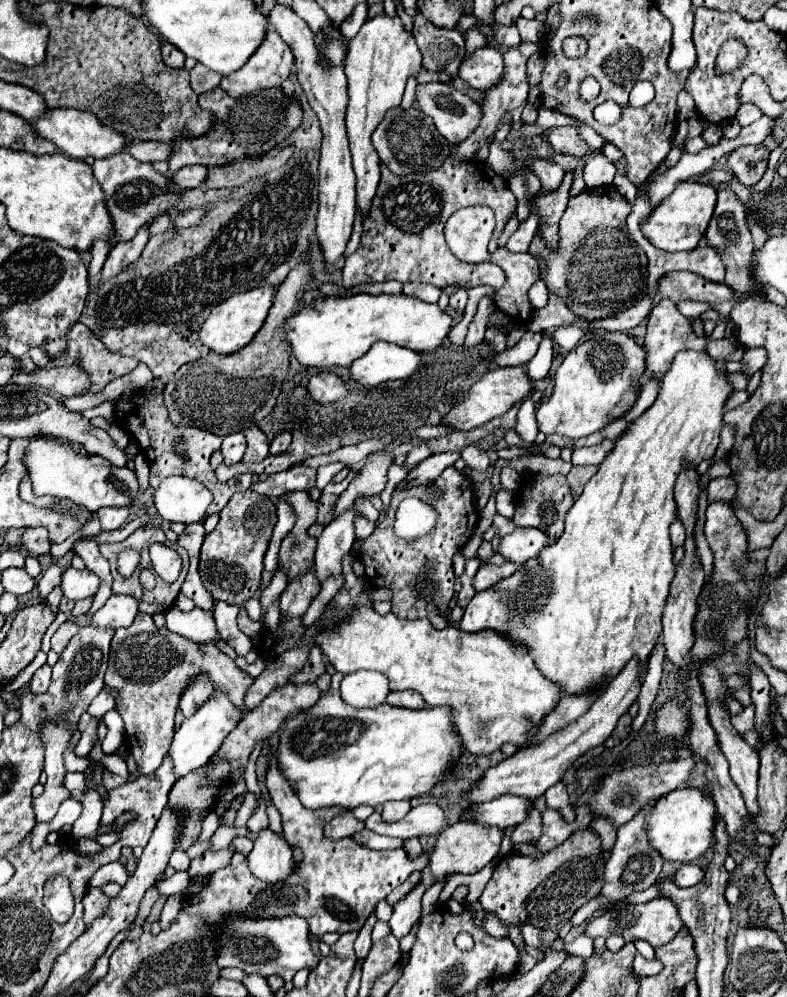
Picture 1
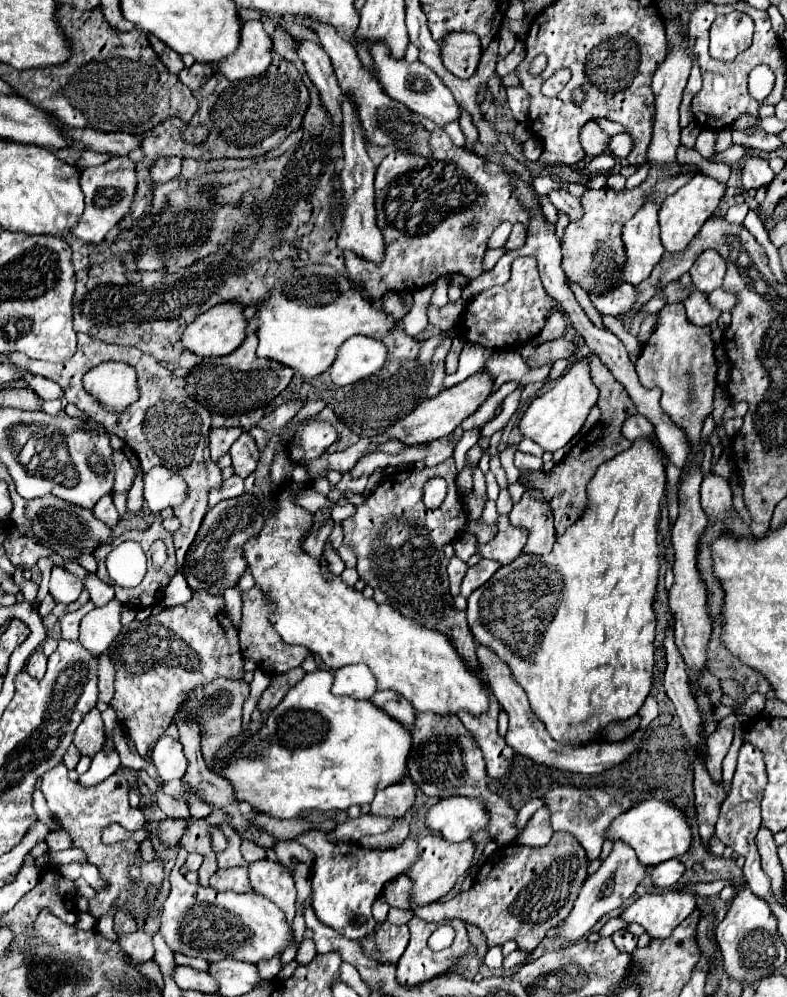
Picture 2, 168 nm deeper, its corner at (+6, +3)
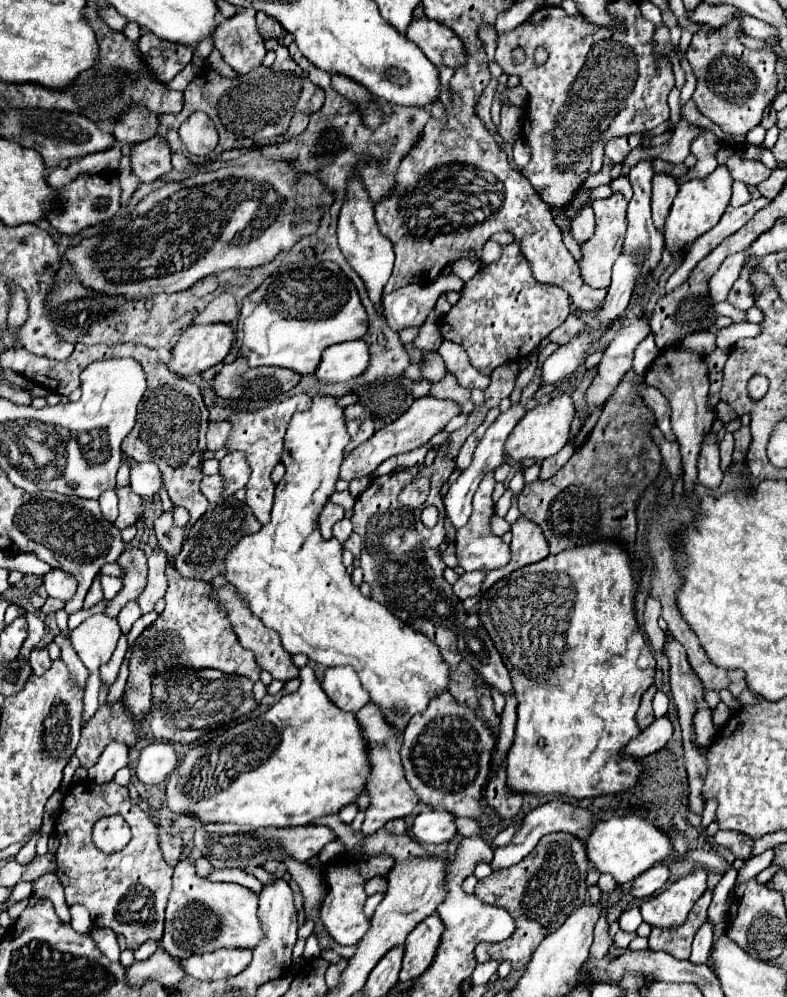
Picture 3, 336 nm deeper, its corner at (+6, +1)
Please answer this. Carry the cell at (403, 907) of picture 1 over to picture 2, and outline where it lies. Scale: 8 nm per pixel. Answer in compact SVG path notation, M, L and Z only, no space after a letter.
M383 922L379 926L379 930L375 932L377 938L377 946L381 950L381 962L389 962L389 964L397 964L397 960L401 958L407 940L409 940L409 928L405 924L397 926L391 922Z

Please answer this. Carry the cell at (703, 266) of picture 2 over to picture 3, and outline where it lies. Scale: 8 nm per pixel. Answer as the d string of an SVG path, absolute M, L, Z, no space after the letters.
M737 252L737 254L729 256L721 264L721 268L711 276L711 280L709 280L709 292L711 292L711 298L715 302L725 302L727 300L733 282L739 278L739 274L743 270L745 260L747 260L745 252Z

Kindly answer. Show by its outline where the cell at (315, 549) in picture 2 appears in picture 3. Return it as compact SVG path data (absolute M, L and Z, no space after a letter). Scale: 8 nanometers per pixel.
M331 502L325 504L325 508L323 508L323 512L321 512L321 518L319 518L319 526L321 526L323 538L331 538L331 536L333 536L333 534L331 534L331 528L333 528L335 522L343 520L343 514L345 514L345 510L343 510L341 506L331 504Z

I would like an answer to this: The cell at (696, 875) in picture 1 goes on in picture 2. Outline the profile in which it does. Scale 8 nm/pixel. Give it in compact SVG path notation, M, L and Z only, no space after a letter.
M667 860L651 870L651 880L657 888L671 888L679 882L683 874L685 874L685 866L679 860Z

